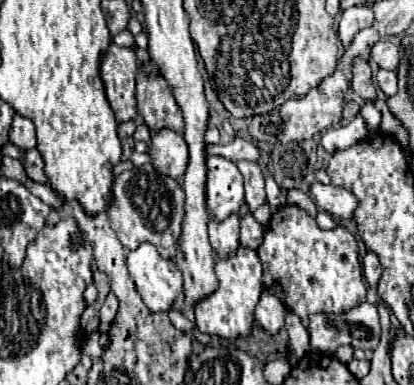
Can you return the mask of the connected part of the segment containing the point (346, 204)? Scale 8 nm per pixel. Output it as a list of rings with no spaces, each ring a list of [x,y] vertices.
[[[315,183],[311,187],[311,195],[315,197],[315,203],[323,211],[331,213],[335,219],[341,219],[341,221],[353,221],[355,209],[359,207],[357,197],[349,191],[345,191],[343,187]]]

